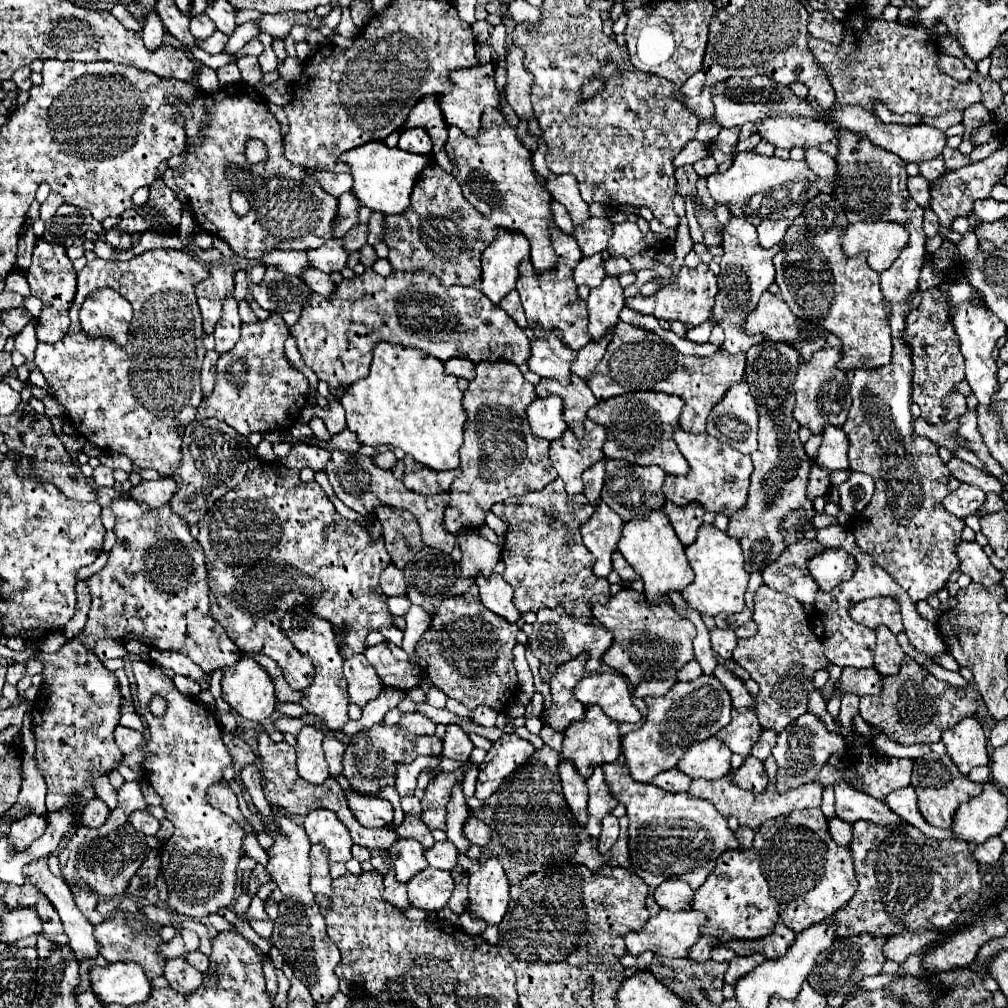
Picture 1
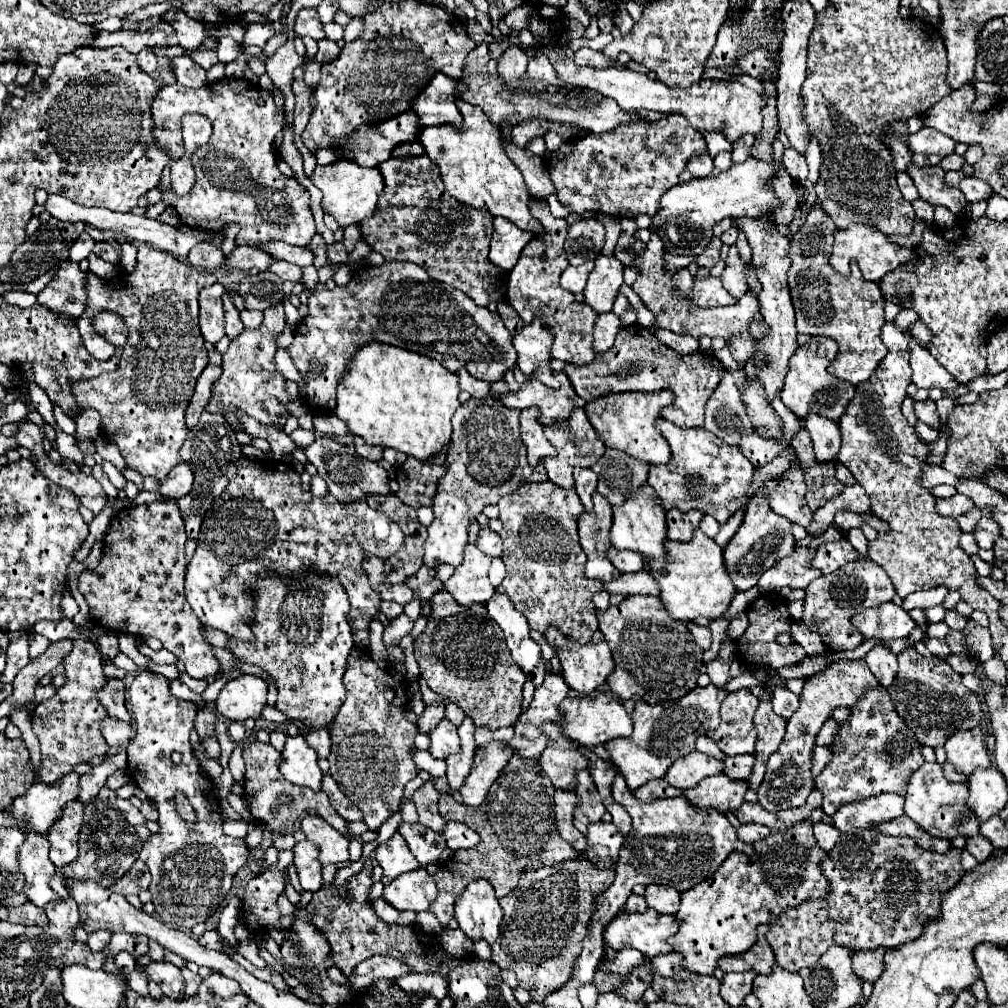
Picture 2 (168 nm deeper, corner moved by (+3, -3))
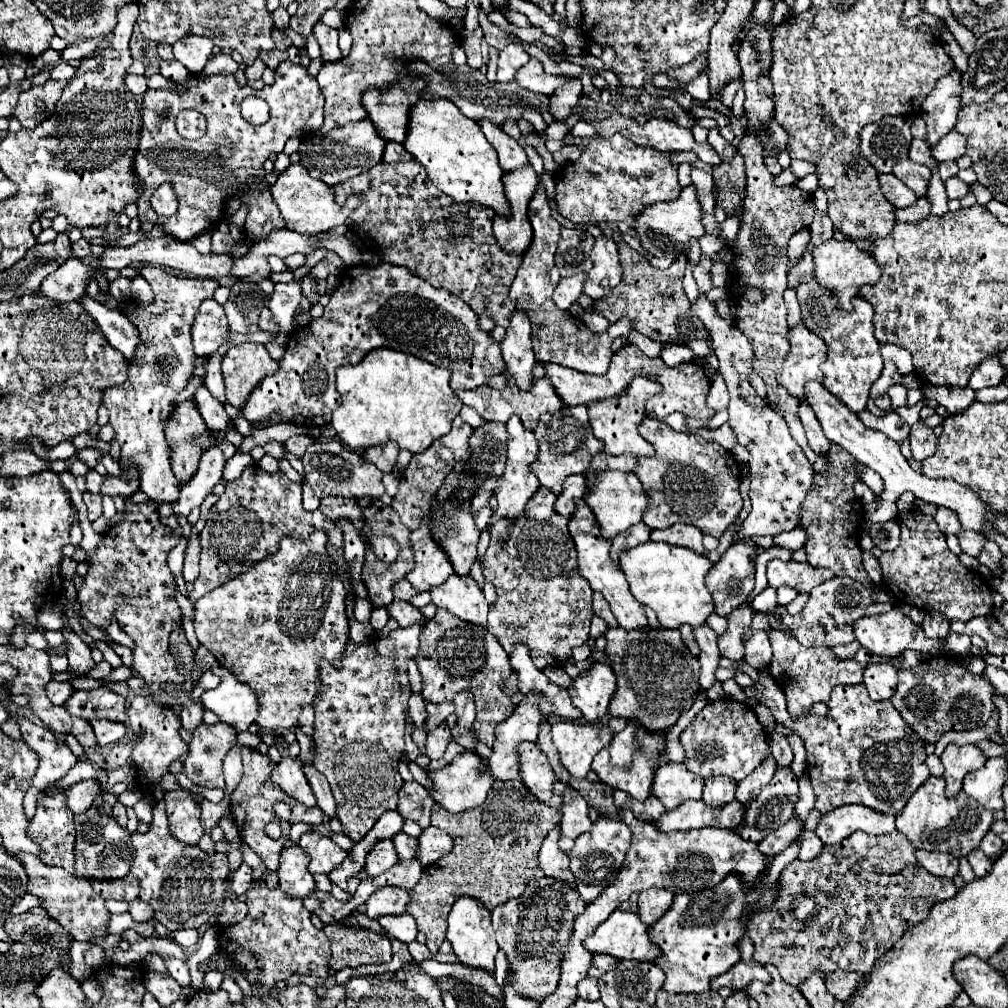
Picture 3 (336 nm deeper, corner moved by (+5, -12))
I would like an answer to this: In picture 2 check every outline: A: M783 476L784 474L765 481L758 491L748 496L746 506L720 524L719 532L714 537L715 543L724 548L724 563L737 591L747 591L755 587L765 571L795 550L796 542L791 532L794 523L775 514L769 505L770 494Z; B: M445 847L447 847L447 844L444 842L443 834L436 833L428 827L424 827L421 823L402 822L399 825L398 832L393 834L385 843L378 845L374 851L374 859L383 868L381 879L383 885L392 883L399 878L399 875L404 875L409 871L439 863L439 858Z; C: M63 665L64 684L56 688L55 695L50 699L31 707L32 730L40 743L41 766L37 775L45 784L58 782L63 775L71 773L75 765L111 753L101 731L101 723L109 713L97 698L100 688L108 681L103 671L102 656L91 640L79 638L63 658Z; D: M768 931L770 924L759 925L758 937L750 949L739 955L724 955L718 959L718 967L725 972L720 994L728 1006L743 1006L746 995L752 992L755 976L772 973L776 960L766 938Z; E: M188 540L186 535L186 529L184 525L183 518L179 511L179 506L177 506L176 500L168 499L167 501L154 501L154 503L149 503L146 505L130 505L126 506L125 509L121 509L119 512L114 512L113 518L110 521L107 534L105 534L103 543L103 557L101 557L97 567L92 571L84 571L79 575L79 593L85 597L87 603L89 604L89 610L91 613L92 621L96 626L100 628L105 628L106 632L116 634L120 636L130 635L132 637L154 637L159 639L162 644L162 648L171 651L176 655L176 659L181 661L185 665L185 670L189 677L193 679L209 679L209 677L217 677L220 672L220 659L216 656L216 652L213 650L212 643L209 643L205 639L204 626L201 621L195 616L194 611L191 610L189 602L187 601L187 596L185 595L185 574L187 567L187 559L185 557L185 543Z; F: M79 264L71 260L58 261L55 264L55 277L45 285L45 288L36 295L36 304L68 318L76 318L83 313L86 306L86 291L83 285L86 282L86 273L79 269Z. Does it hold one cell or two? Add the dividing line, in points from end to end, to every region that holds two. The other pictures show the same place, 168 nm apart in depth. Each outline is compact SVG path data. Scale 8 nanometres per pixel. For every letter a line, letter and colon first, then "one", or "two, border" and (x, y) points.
A: two, border (744, 508), (742, 521), (724, 548)
B: two, border (397, 832), (403, 837), (408, 849), (420, 866)
C: one
D: two, border (725, 973), (752, 969), (758, 973)
E: one
F: one

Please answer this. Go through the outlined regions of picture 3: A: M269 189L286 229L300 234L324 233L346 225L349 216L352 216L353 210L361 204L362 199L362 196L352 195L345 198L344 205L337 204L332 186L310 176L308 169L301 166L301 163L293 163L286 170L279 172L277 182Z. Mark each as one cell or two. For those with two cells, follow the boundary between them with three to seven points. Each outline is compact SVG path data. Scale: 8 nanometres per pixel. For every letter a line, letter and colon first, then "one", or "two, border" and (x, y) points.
A: one

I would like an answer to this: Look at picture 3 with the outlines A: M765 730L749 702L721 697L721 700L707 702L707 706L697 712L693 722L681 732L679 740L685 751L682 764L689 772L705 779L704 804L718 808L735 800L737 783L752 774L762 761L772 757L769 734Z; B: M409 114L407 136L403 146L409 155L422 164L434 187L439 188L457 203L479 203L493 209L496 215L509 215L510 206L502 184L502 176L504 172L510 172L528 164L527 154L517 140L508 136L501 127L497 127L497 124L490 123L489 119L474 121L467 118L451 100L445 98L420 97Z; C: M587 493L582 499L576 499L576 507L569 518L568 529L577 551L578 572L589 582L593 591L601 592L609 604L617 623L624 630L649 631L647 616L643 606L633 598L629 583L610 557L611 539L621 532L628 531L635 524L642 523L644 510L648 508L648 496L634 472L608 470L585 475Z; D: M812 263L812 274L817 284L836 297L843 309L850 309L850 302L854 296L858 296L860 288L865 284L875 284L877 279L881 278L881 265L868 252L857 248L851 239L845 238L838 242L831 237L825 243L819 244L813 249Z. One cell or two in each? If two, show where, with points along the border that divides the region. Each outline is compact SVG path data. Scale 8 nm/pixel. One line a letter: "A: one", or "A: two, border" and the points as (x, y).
A: two, border (705, 779), (711, 775), (727, 775), (737, 782)
B: two, border (473, 122), (477, 124), (484, 137), (492, 145), (497, 155), (498, 165), (504, 171)
C: two, border (583, 497), (596, 520), (600, 533), (610, 540)
D: one

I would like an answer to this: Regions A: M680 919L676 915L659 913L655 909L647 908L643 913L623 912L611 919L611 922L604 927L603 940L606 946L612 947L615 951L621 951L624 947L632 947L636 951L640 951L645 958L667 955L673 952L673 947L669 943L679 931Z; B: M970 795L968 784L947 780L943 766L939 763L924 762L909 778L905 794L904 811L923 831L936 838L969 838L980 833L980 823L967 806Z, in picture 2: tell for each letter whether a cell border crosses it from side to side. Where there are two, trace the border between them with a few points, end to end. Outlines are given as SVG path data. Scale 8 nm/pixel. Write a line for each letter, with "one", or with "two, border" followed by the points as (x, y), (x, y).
A: one
B: one

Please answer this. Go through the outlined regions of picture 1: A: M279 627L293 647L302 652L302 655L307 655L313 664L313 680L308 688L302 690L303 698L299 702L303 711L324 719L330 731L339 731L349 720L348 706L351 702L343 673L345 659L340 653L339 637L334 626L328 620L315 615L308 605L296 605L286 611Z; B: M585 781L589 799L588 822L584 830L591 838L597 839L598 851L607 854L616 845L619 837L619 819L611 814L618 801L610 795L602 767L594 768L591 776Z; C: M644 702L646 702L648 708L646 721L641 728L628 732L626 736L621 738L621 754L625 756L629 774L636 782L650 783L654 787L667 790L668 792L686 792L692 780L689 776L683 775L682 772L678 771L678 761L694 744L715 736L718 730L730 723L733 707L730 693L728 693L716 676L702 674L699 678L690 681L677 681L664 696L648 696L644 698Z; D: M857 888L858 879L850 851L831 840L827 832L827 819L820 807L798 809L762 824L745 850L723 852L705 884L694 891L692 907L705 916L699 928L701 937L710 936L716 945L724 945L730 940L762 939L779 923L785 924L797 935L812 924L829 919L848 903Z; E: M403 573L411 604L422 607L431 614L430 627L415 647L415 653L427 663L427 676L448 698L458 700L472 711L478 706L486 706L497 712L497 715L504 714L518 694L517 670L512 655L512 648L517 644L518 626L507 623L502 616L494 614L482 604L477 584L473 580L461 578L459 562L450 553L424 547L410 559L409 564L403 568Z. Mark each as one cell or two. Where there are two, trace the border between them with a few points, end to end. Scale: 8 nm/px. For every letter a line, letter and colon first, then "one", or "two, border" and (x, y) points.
A: one
B: two, border (610, 814), (608, 813), (601, 820), (597, 838)
C: two, border (676, 768), (660, 771), (649, 782)
D: one
E: two, border (473, 582), (458, 595), (446, 597), (437, 606), (433, 614)

